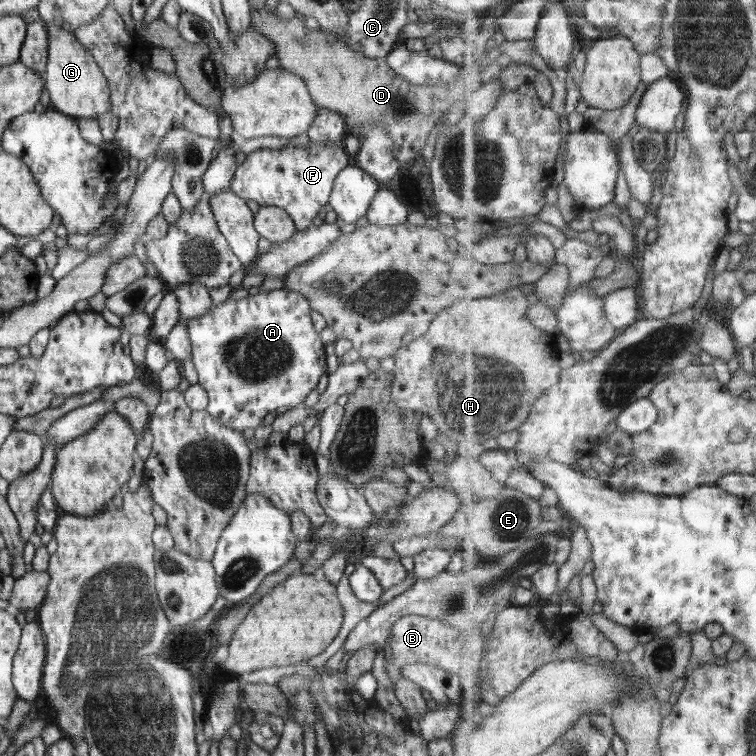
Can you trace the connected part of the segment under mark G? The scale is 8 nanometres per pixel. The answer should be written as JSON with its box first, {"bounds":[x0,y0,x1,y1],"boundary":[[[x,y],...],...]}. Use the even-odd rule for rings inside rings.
{"bounds":[44,25,110,118],"boundary":[[[48,25],[49,43],[44,84],[50,94],[50,109],[76,118],[96,118],[98,114],[110,112],[108,79],[96,65],[87,48],[78,43],[72,32],[58,26]]]}

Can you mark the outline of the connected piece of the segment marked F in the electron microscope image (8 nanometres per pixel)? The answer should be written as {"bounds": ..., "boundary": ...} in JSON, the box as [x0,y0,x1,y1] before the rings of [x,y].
{"bounds":[228,142,350,230],"boundary":[[[312,142],[308,148],[296,148],[293,144],[280,149],[257,149],[250,152],[242,164],[238,165],[228,190],[236,193],[245,201],[255,200],[260,207],[278,207],[285,210],[294,221],[296,230],[307,229],[318,212],[329,202],[336,175],[350,162],[350,155],[345,152],[344,142]]]}

